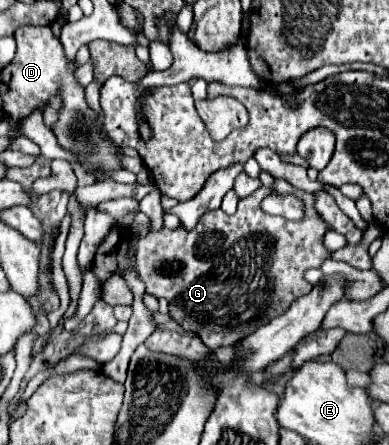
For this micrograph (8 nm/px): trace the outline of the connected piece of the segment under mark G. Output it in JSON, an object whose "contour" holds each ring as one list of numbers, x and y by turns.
{"contour":[[276,180,274,190,282,196,298,196,304,202,304,218,286,220,262,212,260,202,270,194,262,186,252,196,242,198,232,216,218,208,206,212,194,230,186,230,180,224,174,230,160,228,160,232,148,232,144,240,136,242,134,256,122,260,116,258,114,248,104,238,92,272,104,284,114,274,124,276,124,268,136,268,136,276,146,284,148,294,166,298,172,320,186,332,198,334,212,350,232,346,276,318,296,298,308,294,312,284,304,280,304,270,318,268,330,258,322,244,328,226,314,210,314,196,290,186,286,180]]}

